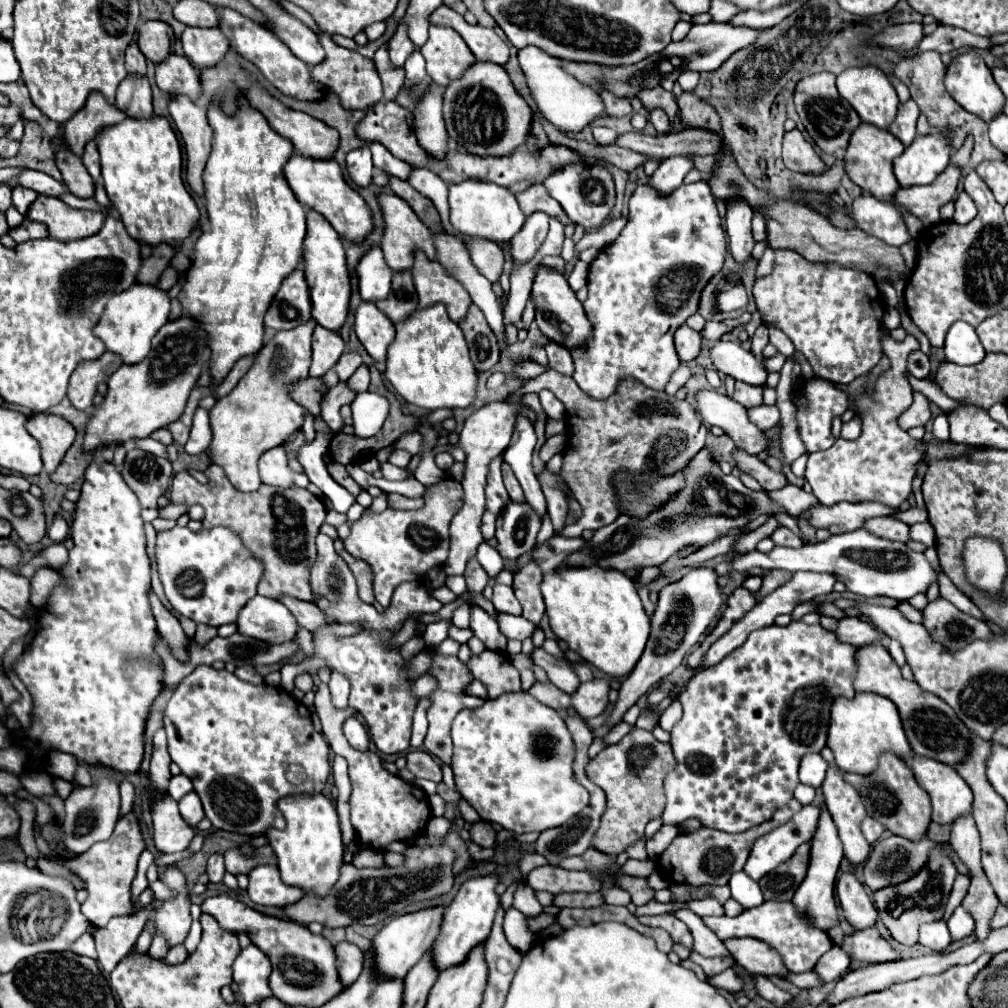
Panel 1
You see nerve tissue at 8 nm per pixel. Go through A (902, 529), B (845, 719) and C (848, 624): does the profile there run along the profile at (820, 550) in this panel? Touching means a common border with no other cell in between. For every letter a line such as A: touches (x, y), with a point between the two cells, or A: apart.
A: touches (883, 536)
B: apart
C: apart

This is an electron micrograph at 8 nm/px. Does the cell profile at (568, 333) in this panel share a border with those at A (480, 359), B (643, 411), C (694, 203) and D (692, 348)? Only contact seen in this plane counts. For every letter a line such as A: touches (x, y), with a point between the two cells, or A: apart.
A: apart
B: apart
C: touches (590, 327)
D: apart

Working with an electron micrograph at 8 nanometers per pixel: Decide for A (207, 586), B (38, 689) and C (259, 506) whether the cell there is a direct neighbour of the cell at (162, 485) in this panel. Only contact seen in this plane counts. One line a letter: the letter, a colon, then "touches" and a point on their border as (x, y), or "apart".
A: apart
B: touches (131, 490)
C: touches (170, 482)

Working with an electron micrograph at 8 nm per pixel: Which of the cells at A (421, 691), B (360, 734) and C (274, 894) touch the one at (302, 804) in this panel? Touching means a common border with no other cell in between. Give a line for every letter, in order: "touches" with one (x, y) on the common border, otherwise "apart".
A: apart
B: apart
C: touches (287, 883)

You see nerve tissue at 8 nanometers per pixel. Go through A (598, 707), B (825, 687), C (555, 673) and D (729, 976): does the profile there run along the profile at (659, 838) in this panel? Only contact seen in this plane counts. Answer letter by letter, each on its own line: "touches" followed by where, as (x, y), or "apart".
A: apart
B: touches (671, 824)
C: apart
D: apart

